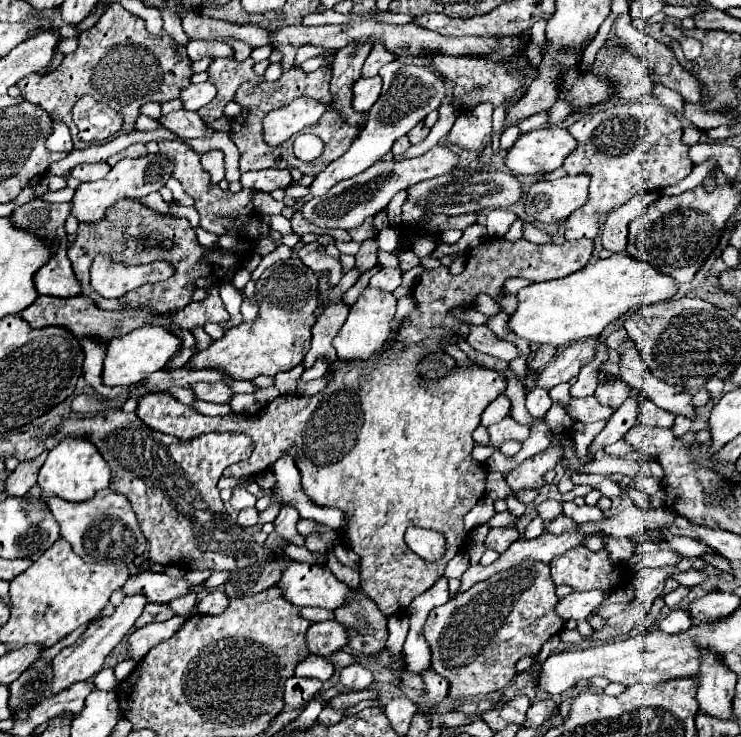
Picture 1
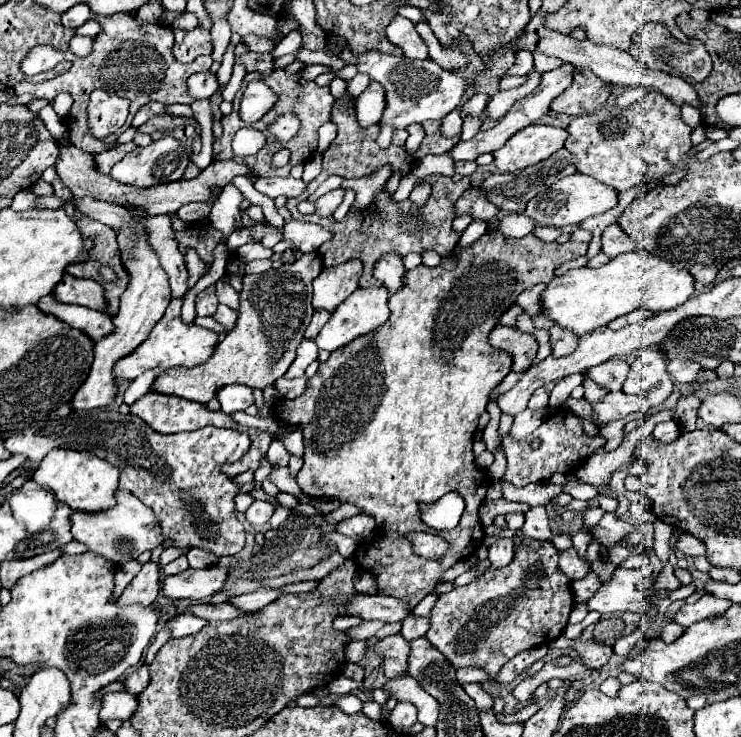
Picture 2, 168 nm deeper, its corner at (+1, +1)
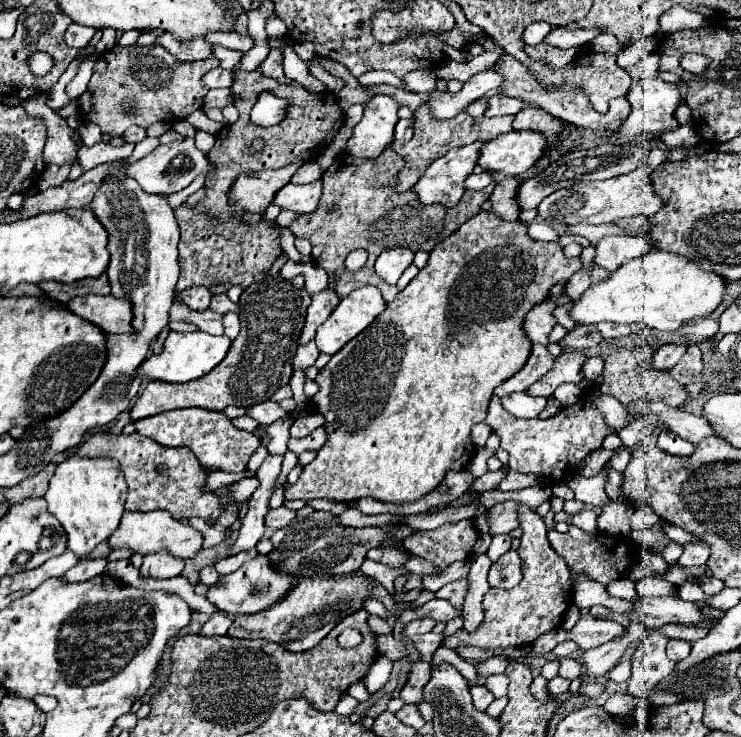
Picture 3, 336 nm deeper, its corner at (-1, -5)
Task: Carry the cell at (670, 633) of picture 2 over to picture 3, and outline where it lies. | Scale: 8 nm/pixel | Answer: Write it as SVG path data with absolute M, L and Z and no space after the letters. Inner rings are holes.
M669 641L667 643L667 657L671 659L671 661L683 661L687 655L689 655L689 651L691 651L691 643L689 641Z

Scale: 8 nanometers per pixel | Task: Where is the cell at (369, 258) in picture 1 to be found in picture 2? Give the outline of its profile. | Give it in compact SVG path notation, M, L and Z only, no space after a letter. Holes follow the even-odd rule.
M349 259L349 263L323 269L313 281L313 307L333 311L345 297L359 289L361 271L363 263L359 259Z

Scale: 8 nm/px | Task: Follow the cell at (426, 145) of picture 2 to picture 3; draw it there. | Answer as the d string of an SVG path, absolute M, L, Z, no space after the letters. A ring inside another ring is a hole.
M421 105L415 111L415 135L411 141L393 141L391 149L401 155L405 159L405 167L399 173L399 185L397 191L409 191L411 185L415 185L415 181L427 171L427 167L431 165L431 161L447 155L447 151L455 149L455 147L463 147L475 141L487 141L487 139L495 139L499 133L507 133L511 131L511 123L513 123L515 115L503 115L503 117L471 117L467 111L455 115L455 119L447 119L447 121L435 121L435 117L431 117L431 109L427 109L425 105Z

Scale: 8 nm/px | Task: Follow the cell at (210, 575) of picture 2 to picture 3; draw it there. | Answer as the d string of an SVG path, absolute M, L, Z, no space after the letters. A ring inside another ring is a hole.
M257 555L255 559L243 563L235 573L223 575L219 585L215 585L213 589L209 589L207 599L225 613L233 613L233 615L253 615L253 613L261 613L263 609L269 609L269 605L279 603L295 585L295 577L291 577L291 573L279 573L267 555Z

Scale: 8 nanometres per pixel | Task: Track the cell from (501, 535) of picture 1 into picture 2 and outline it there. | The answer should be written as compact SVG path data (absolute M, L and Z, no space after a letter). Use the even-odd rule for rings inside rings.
M497 539L489 547L489 561L493 569L501 569L509 565L513 559L513 539Z

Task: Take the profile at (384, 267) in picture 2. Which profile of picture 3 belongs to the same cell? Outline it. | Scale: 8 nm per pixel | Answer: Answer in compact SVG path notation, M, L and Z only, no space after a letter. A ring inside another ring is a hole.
M391 249L383 251L377 257L375 271L381 279L385 279L389 285L397 285L403 271L413 263L413 251L409 249Z

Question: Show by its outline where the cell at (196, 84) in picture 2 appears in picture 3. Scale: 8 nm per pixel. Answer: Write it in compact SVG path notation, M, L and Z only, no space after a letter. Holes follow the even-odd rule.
M221 67L211 69L211 71L203 77L203 83L205 83L209 89L215 89L215 87L231 87L231 85L233 85L233 71L225 71L225 69L221 69Z

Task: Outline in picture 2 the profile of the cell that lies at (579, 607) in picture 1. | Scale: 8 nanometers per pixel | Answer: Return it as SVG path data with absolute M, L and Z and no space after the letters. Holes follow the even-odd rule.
M650 556L650 563L639 569L617 567L609 581L585 603L589 611L613 613L613 611L641 611L643 619L647 613L647 595L637 591L637 583L643 577L649 577L654 571L662 569L663 563L655 556Z

